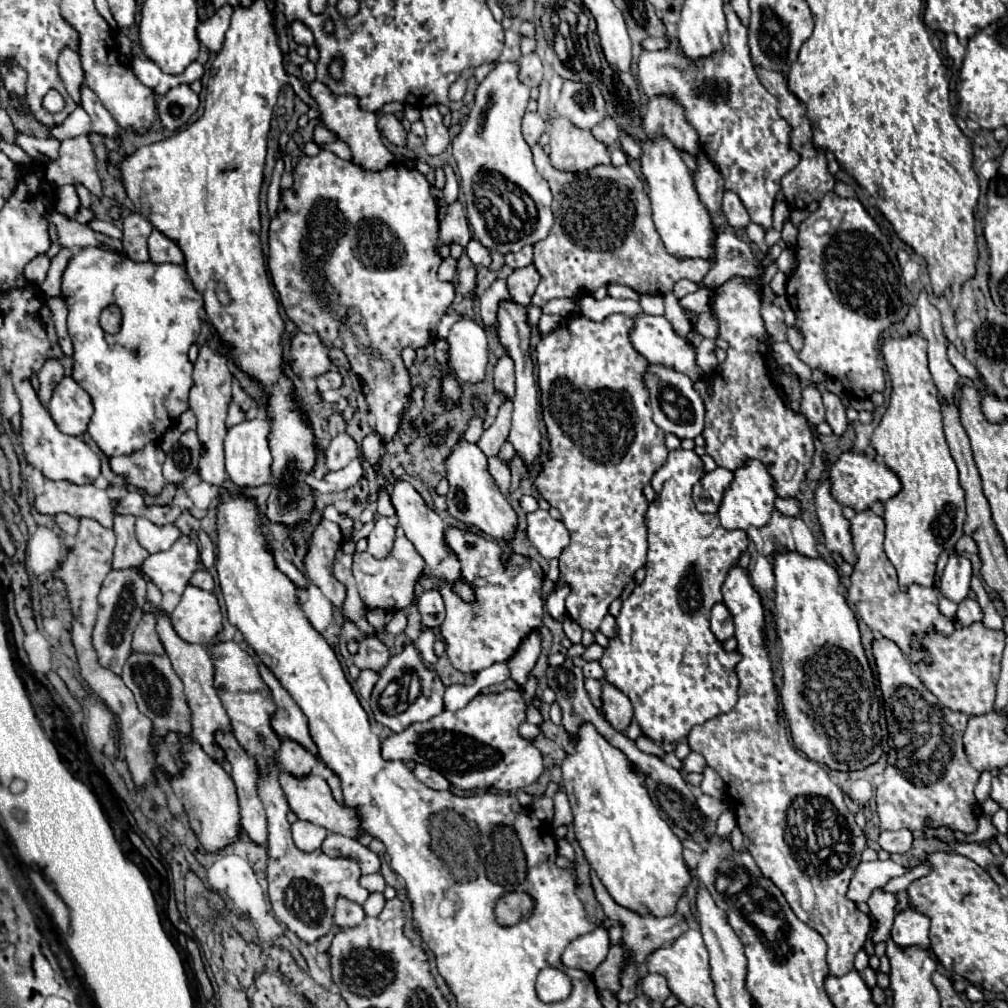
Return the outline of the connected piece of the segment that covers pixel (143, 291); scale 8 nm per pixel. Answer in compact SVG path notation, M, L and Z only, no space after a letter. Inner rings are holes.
M85 247L69 261L61 281L61 295L69 309L67 325L75 347L73 379L91 395L95 407L89 421L89 435L107 457L131 455L149 443L159 443L165 431L189 409L189 391L195 385L189 347L201 333L199 307L203 305L203 297L193 287L187 269L173 263L135 263L123 253ZM109 301L117 303L123 311L123 325L117 335L107 335L99 327L99 313Z

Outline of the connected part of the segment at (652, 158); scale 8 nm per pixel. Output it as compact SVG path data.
M665 137L655 141L645 139L641 155L641 173L649 187L653 221L667 247L667 251L677 259L705 259L713 261L717 249L717 233L713 229L711 217L703 207L699 193L695 191L695 181L687 169L681 153Z

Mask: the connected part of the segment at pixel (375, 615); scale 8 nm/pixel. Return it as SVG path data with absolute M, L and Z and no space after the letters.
M379 609L379 611L367 611L367 621L369 621L373 627L383 627L383 625L387 625L387 623L391 621L391 617L393 617L393 613L391 613L391 611L383 611L383 609Z

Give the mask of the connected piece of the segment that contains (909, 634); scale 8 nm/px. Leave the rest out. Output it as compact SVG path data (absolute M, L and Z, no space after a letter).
M871 509L861 511L851 519L851 537L853 537L857 563L853 565L851 585L847 589L847 601L851 605L857 605L861 619L871 629L879 629L879 633L883 637L897 643L899 649L909 657L911 663L915 663L915 665L921 663L925 659L925 651L913 645L915 637L923 637L929 633L941 633L947 637L955 631L953 619L945 617L939 611L939 605L937 605L939 595L937 595L935 587L923 587L923 585L911 583L907 587L907 591L899 589L895 567L891 565L891 561L887 559L887 555L883 551L885 521L881 517L877 517Z

